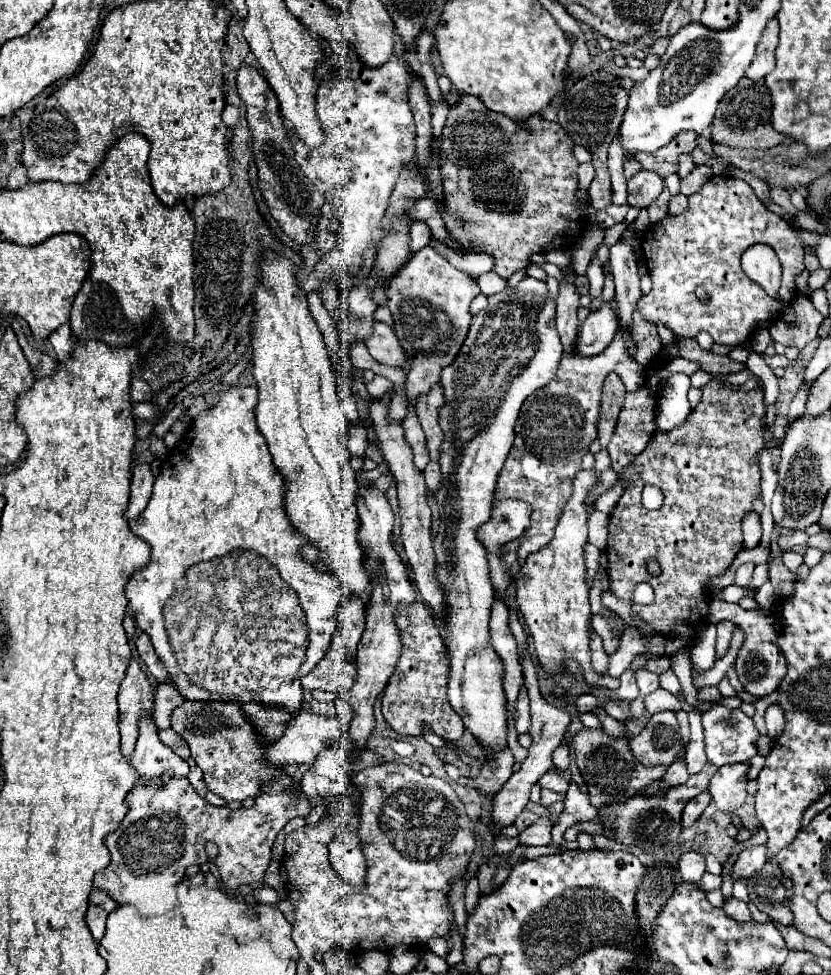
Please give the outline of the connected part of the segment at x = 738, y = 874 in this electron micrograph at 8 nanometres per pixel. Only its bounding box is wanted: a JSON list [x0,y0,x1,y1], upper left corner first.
[731,846,767,882]

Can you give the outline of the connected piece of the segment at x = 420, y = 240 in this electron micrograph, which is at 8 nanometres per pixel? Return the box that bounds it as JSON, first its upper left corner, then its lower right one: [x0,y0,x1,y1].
[409,222,431,252]

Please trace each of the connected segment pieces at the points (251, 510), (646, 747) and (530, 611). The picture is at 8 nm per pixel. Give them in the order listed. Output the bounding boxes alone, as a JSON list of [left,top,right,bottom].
[[125,386,351,712],[629,710,685,766],[517,468,620,689]]

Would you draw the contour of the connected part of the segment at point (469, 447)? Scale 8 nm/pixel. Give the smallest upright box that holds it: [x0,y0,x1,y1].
[435,278,563,760]

